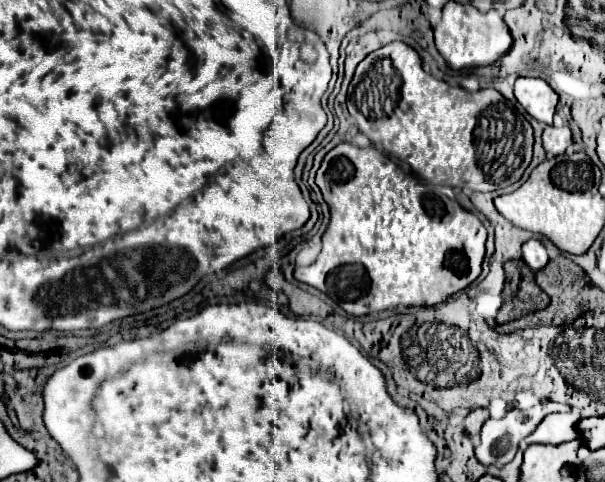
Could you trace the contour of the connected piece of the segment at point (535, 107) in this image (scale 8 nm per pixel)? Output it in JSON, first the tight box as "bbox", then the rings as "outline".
{"bbox":[514,77,558,125],"outline":[[[518,77],[514,83],[514,95],[516,95],[518,103],[536,121],[552,125],[552,115],[554,115],[556,103],[558,103],[558,95],[548,83],[544,83],[542,79]]]}

